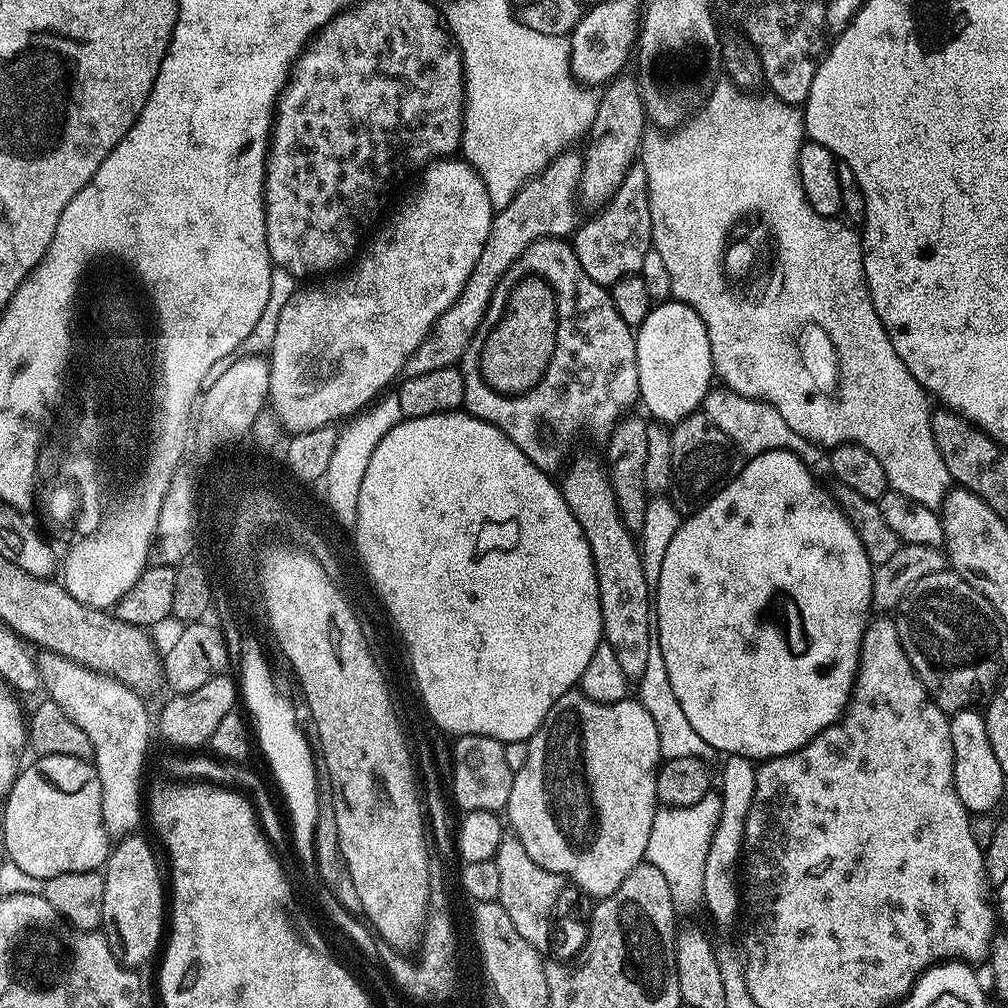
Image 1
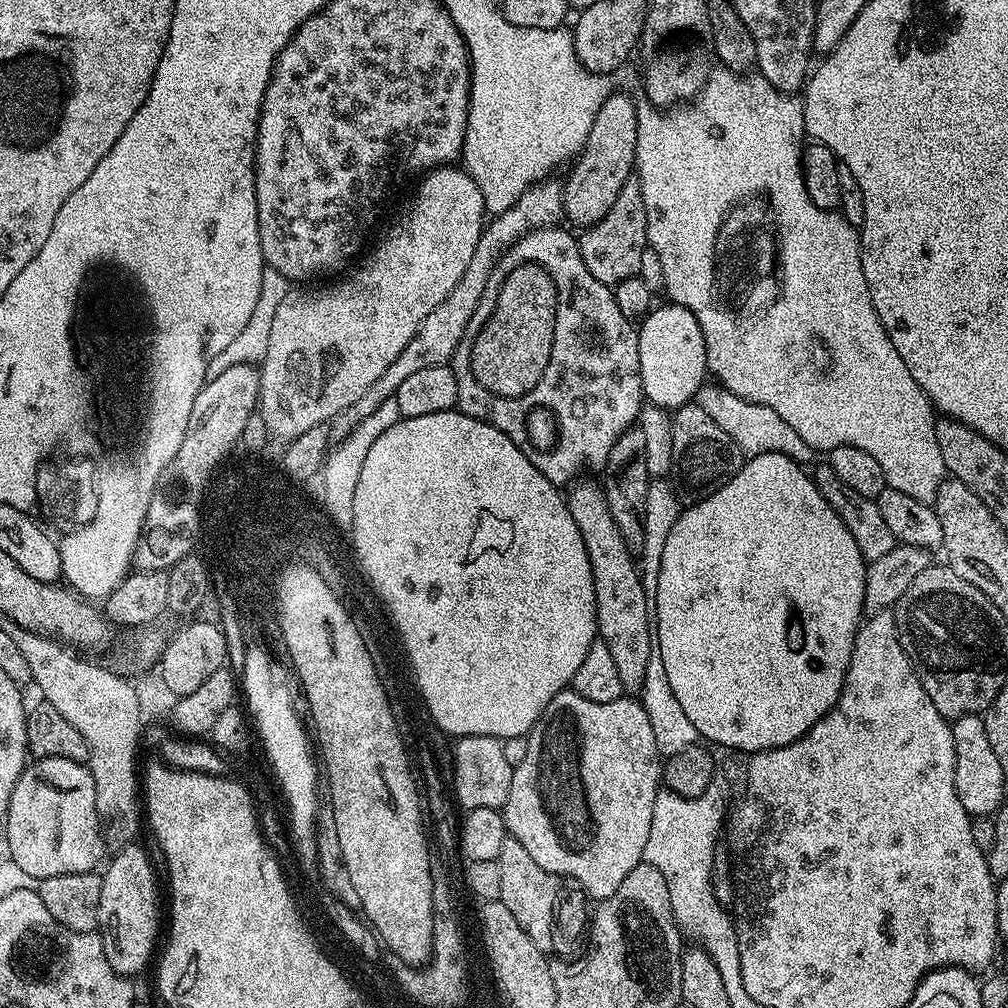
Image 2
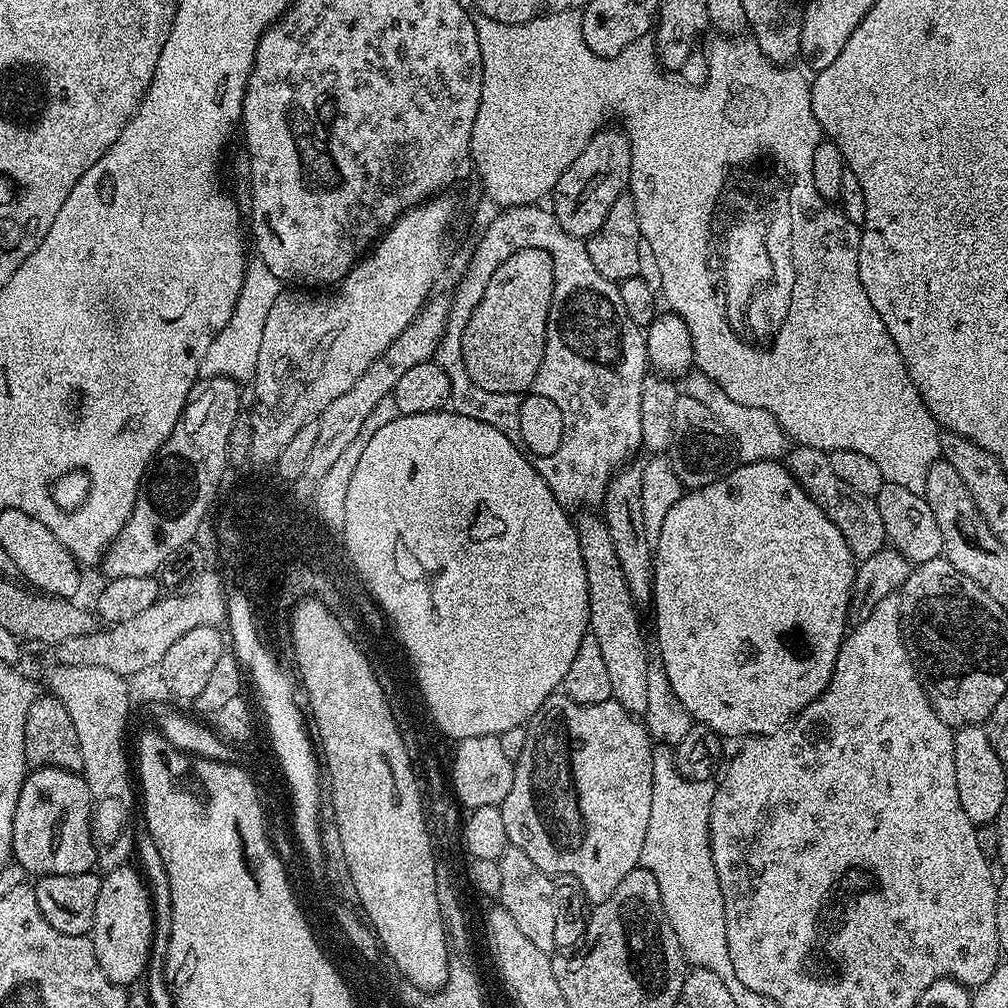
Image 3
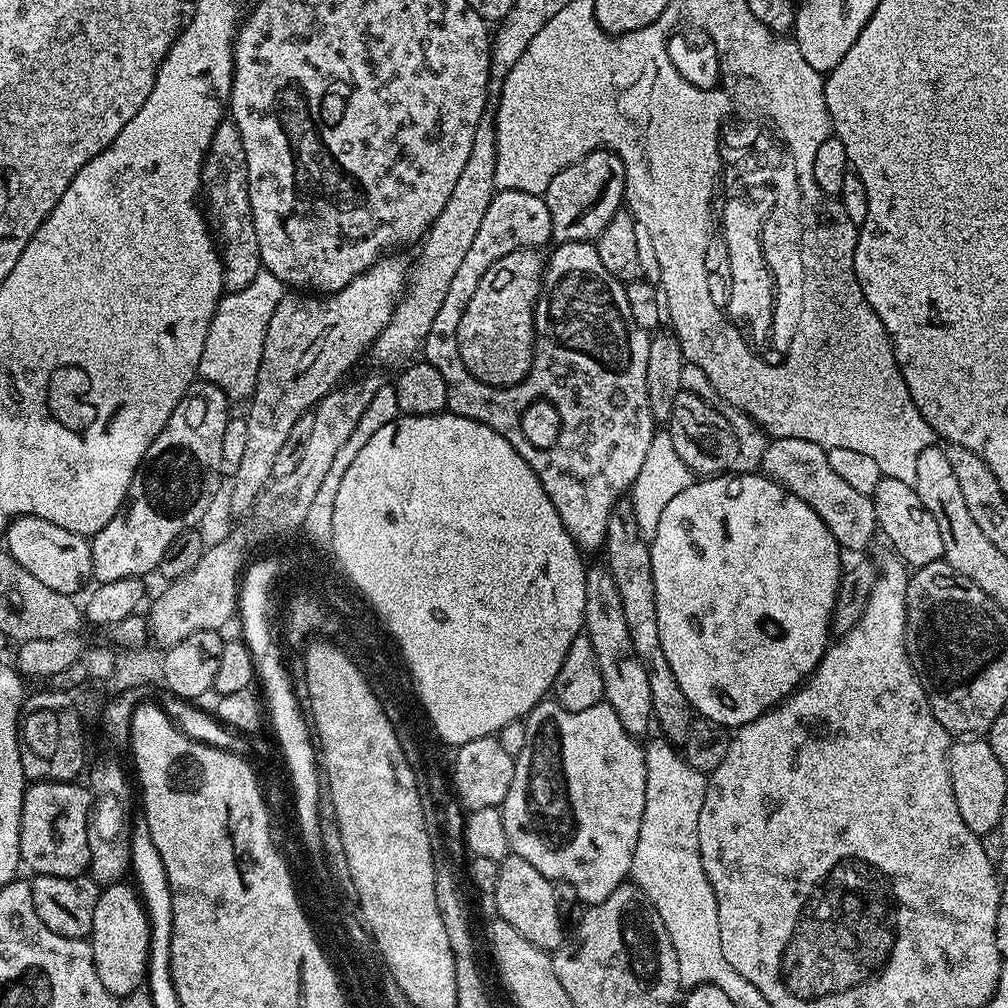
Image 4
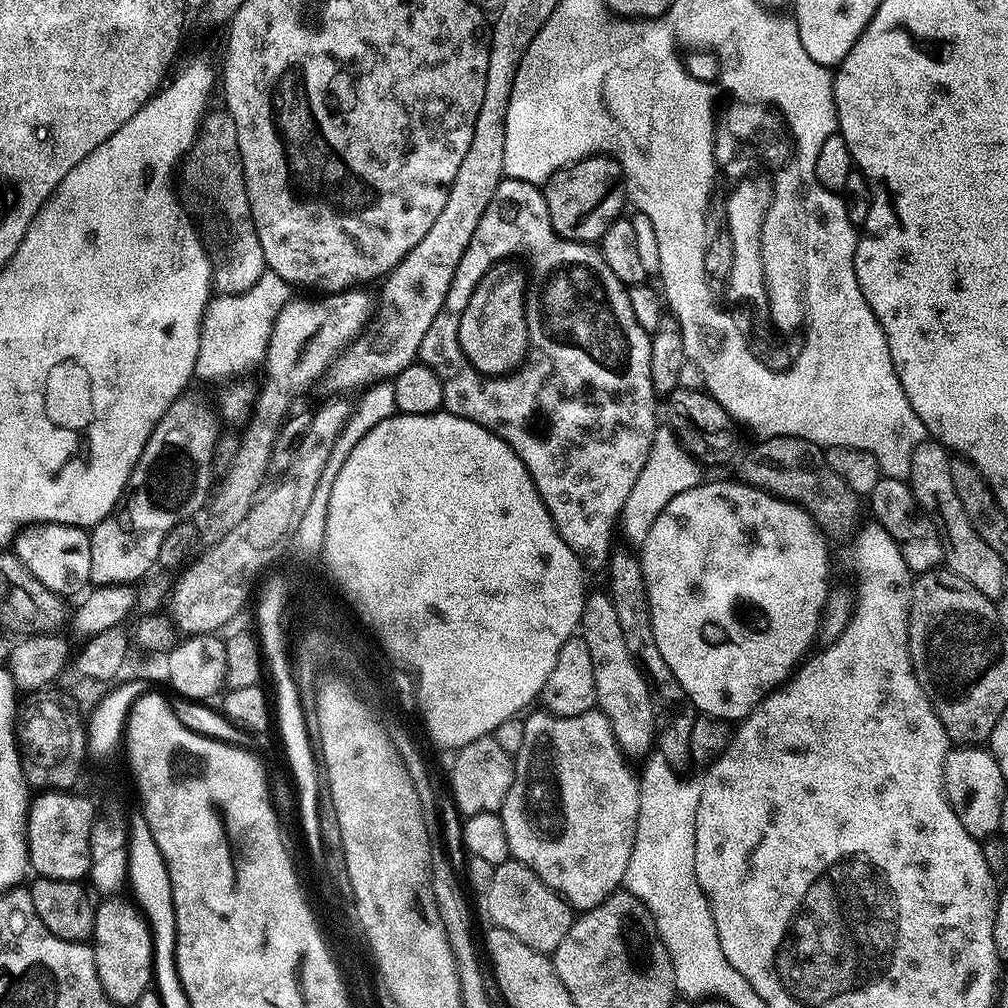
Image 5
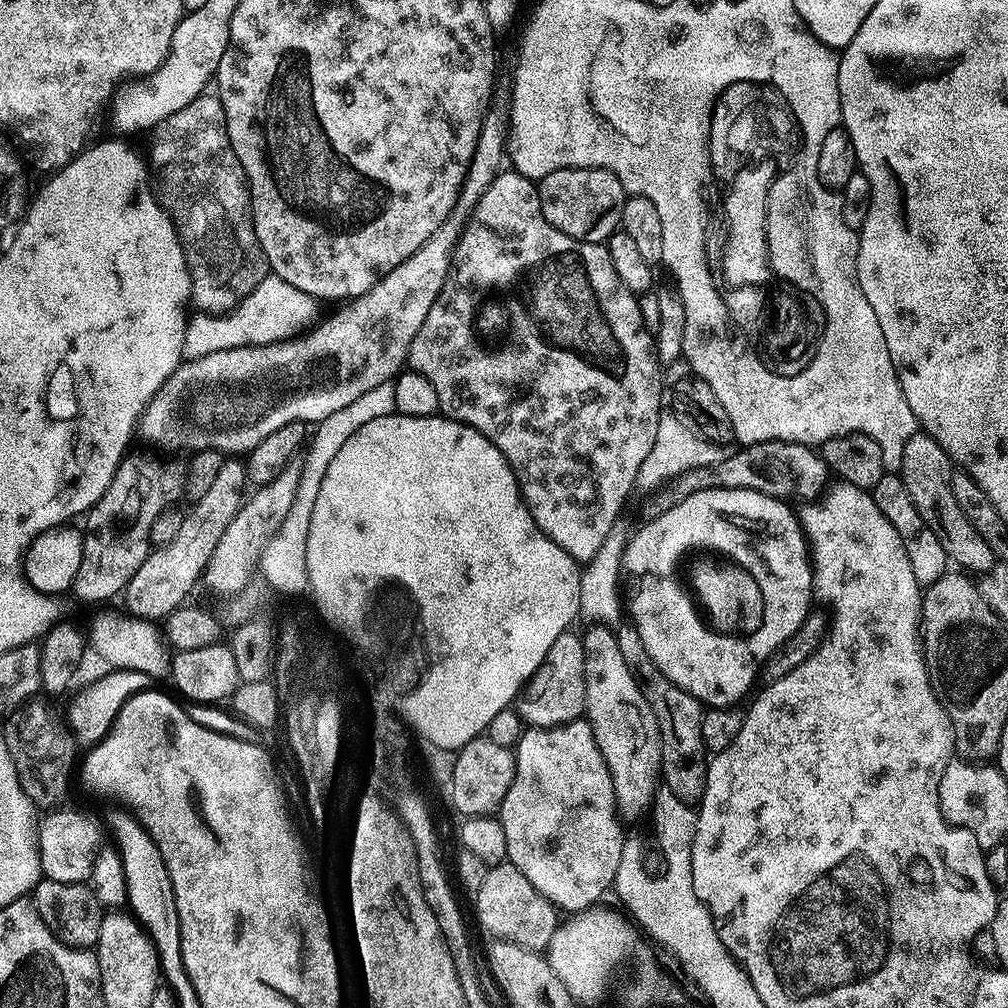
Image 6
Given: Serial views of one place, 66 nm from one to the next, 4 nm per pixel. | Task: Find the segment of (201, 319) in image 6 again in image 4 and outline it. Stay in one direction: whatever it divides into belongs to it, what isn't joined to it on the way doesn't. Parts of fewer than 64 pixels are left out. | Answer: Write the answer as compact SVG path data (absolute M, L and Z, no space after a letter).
M262 270L240 292L221 295L216 313L202 346L202 358L198 373L201 381L217 384L229 401L247 401L256 389L256 375L262 362L262 346L270 318L286 295L286 286L273 272Z

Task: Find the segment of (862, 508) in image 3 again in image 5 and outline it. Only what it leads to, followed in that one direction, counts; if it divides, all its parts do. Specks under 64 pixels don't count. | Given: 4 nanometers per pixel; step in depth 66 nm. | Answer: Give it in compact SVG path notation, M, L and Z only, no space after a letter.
M769 436L756 443L760 444L754 445L740 460L739 479L743 483L803 508L829 537L846 538L853 533L862 500L846 486L846 482L842 482L842 478L838 478L838 474L834 474L834 470L830 470L824 457L825 449L793 436Z

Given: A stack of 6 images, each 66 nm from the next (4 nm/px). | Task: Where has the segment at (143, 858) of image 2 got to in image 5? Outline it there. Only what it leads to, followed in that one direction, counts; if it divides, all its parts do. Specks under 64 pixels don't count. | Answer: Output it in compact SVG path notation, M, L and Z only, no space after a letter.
M104 898L96 906L96 925L90 937L102 990L113 1005L131 1006L153 983L152 934L148 921L131 899Z

